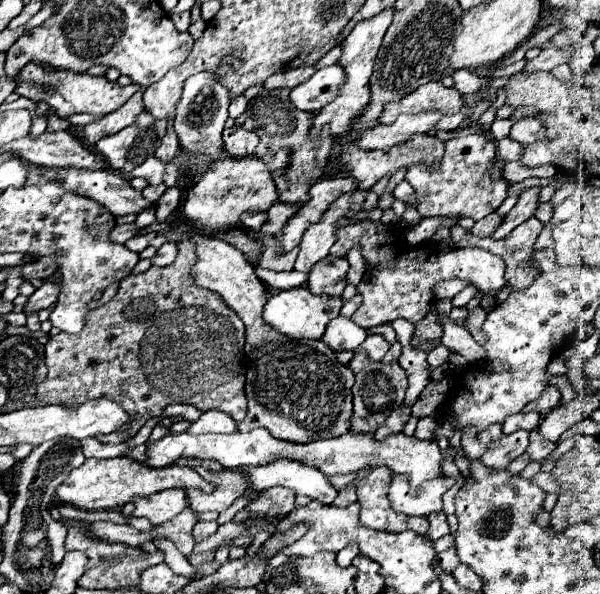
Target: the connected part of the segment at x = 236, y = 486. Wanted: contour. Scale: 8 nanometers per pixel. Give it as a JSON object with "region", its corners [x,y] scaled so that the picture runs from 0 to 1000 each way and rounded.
{"region":[[[325,788],[345,811],[358,815],[358,828],[342,832],[335,825],[312,825],[315,835],[315,848],[325,862],[345,862],[345,859],[358,859],[358,862],[372,862],[378,859],[395,838],[408,835],[415,825],[415,811],[408,808],[408,798],[402,791],[382,791],[372,788],[368,795],[348,795],[342,788]]]}

